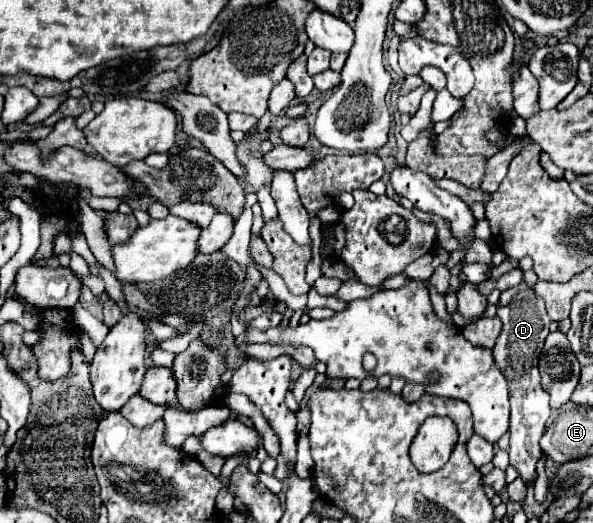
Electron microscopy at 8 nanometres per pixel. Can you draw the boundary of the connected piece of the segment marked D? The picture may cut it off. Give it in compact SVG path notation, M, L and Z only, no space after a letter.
M533 289L519 291L511 297L509 305L497 307L497 317L503 321L503 329L501 329L501 335L493 347L493 355L509 383L509 395L511 395L511 429L509 429L511 451L509 451L509 459L511 459L511 465L517 469L519 477L527 485L531 485L537 477L535 465L541 457L539 439L545 433L545 423L551 415L549 393L543 389L539 369L537 369L539 353L541 353L541 347L549 333L551 319L545 311L543 299Z

